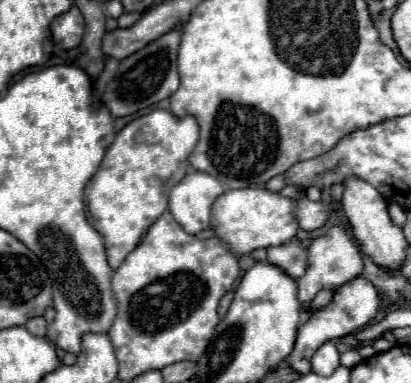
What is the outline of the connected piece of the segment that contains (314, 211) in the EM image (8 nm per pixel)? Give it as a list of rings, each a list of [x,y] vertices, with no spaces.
[[[303,197],[303,199],[297,201],[295,215],[297,215],[297,221],[299,221],[301,229],[305,229],[305,231],[321,229],[327,223],[327,219],[331,217],[331,213],[333,213],[333,207],[327,205],[327,203],[323,203],[323,201],[313,203],[307,197]]]

